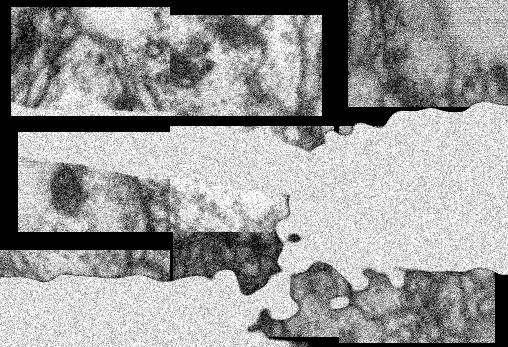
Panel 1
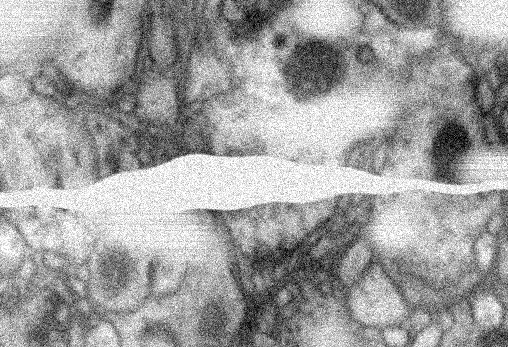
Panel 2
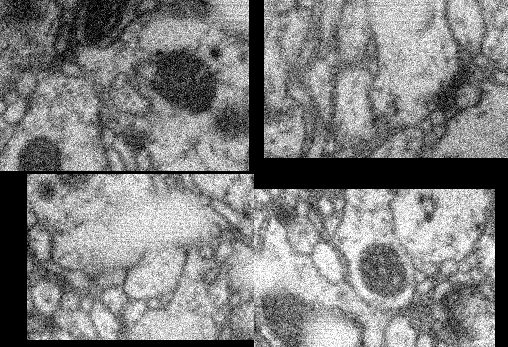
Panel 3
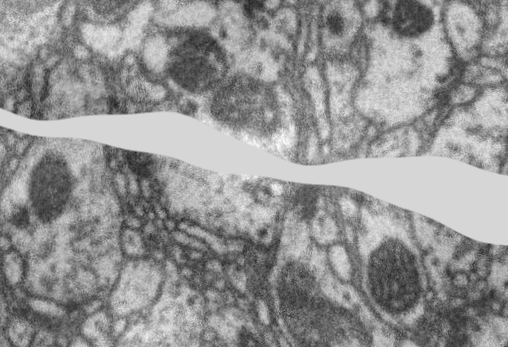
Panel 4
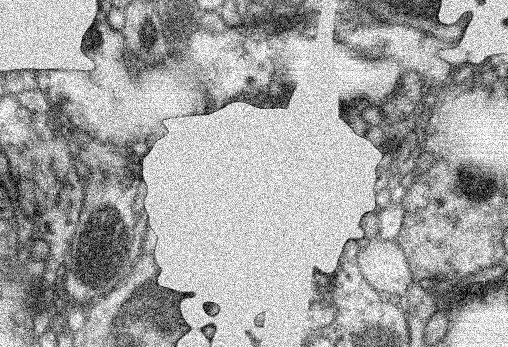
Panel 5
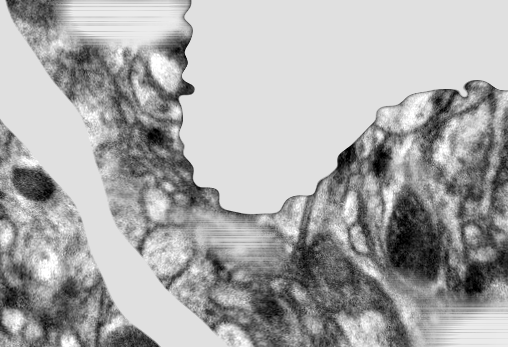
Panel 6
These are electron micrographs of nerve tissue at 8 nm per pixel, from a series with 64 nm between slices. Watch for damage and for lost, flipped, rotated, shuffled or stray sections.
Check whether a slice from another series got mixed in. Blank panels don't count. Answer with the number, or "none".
none

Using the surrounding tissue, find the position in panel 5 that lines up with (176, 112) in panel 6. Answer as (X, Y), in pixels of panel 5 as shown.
(372, 117)

